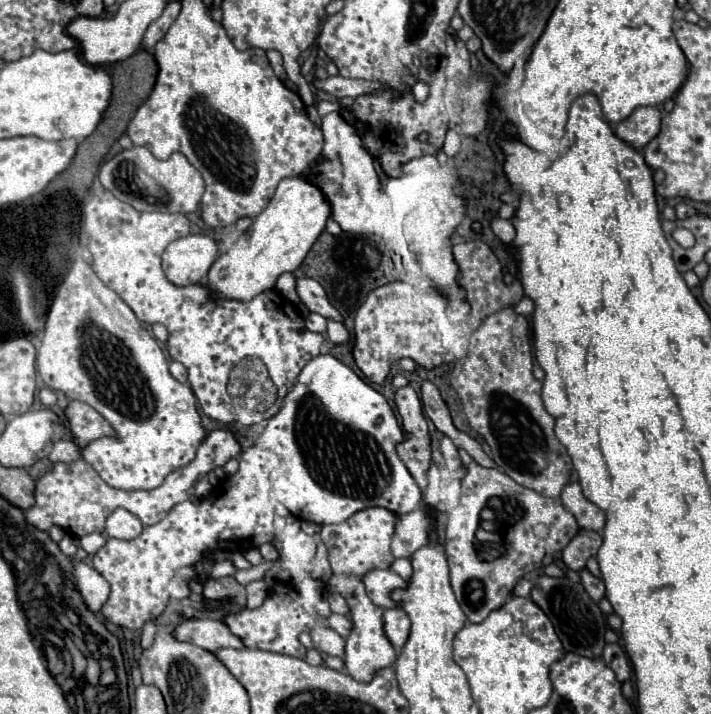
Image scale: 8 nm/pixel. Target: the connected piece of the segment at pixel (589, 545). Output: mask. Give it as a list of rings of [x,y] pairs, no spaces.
[[[578,531],[578,535],[566,545],[562,551],[562,561],[568,569],[582,571],[586,567],[586,561],[596,555],[598,547],[602,545],[602,535],[598,531]]]

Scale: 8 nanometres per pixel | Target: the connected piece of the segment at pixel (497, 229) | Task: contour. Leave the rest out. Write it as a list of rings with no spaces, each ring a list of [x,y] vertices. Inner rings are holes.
[[[496,217],[494,221],[492,221],[492,231],[494,231],[494,235],[496,237],[500,237],[500,241],[504,243],[504,245],[512,245],[512,241],[514,241],[514,237],[516,237],[516,229],[514,229],[514,225],[510,223],[510,221],[506,221],[506,219],[500,219],[500,217]]]

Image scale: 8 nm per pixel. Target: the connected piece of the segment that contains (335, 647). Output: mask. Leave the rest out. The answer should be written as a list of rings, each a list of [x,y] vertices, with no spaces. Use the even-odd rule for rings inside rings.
[[[316,625],[310,631],[310,635],[312,635],[312,641],[314,641],[314,647],[320,653],[336,655],[336,657],[344,655],[344,639],[340,635],[336,635],[336,631],[332,631],[328,625]]]

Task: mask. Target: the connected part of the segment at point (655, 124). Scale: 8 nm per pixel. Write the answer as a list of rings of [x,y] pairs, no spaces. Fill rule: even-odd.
[[[638,107],[614,129],[614,133],[624,143],[634,147],[636,151],[642,151],[642,147],[646,147],[660,133],[660,111],[658,107]]]

